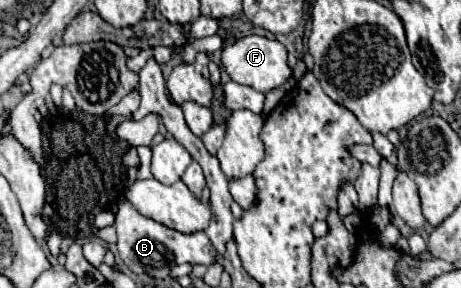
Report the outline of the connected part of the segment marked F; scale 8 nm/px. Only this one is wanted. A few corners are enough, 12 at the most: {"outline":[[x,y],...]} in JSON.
{"outline":[[241,37],[221,51],[221,67],[261,93],[289,77],[277,39]]}

